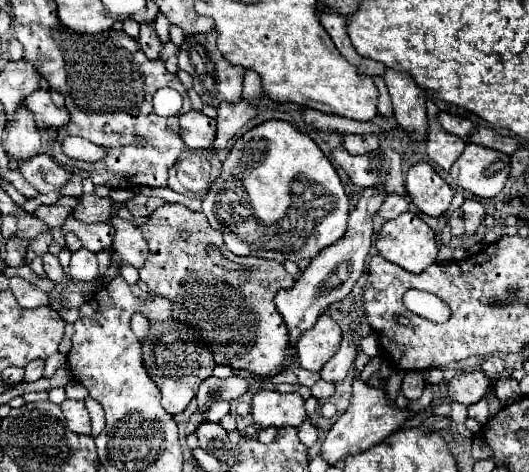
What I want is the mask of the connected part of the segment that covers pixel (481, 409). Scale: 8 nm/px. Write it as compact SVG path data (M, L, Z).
M486 392L486 396L480 402L476 402L474 406L468 408L468 416L470 418L476 418L480 424L486 424L488 416L490 416L490 402L492 400L494 400L494 394L492 392Z

